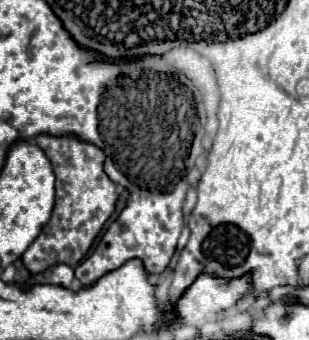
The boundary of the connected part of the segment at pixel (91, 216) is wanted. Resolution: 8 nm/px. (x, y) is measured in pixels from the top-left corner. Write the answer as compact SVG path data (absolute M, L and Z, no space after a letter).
M37 135L35 145L43 149L49 157L53 171L55 171L55 207L49 223L43 227L41 235L27 247L23 253L23 265L29 269L31 275L39 275L45 269L61 263L75 267L89 247L93 245L95 237L99 235L103 223L115 211L115 183L107 179L103 171L105 155L99 147L91 143L83 143L75 137L51 137L51 135Z

